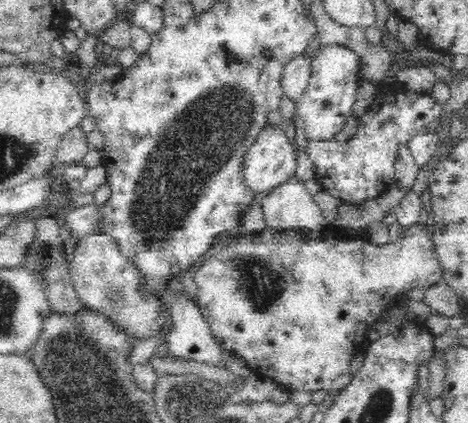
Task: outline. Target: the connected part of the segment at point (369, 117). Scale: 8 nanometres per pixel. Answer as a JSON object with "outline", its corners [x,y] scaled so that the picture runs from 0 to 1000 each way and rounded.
{"outline":[[[835,196],[808,203],[803,227],[771,274],[761,314],[737,336],[660,331],[658,366],[675,392],[673,421],[701,456],[735,482],[769,482],[814,463],[844,440],[842,388],[855,340],[921,305],[936,288],[947,255],[921,225],[876,217],[865,201]]]}

